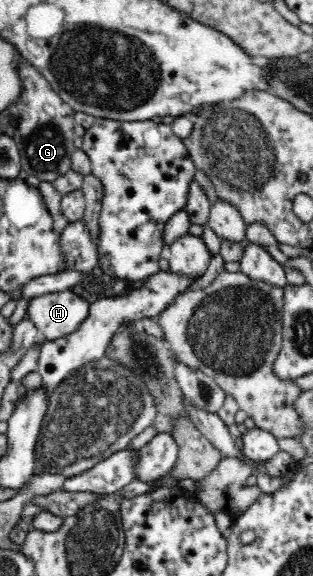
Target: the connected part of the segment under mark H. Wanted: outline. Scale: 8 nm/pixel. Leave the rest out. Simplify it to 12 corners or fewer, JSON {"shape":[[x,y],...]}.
{"shape":[[71,290],[34,297],[26,318],[41,338],[75,332],[89,303]]}

